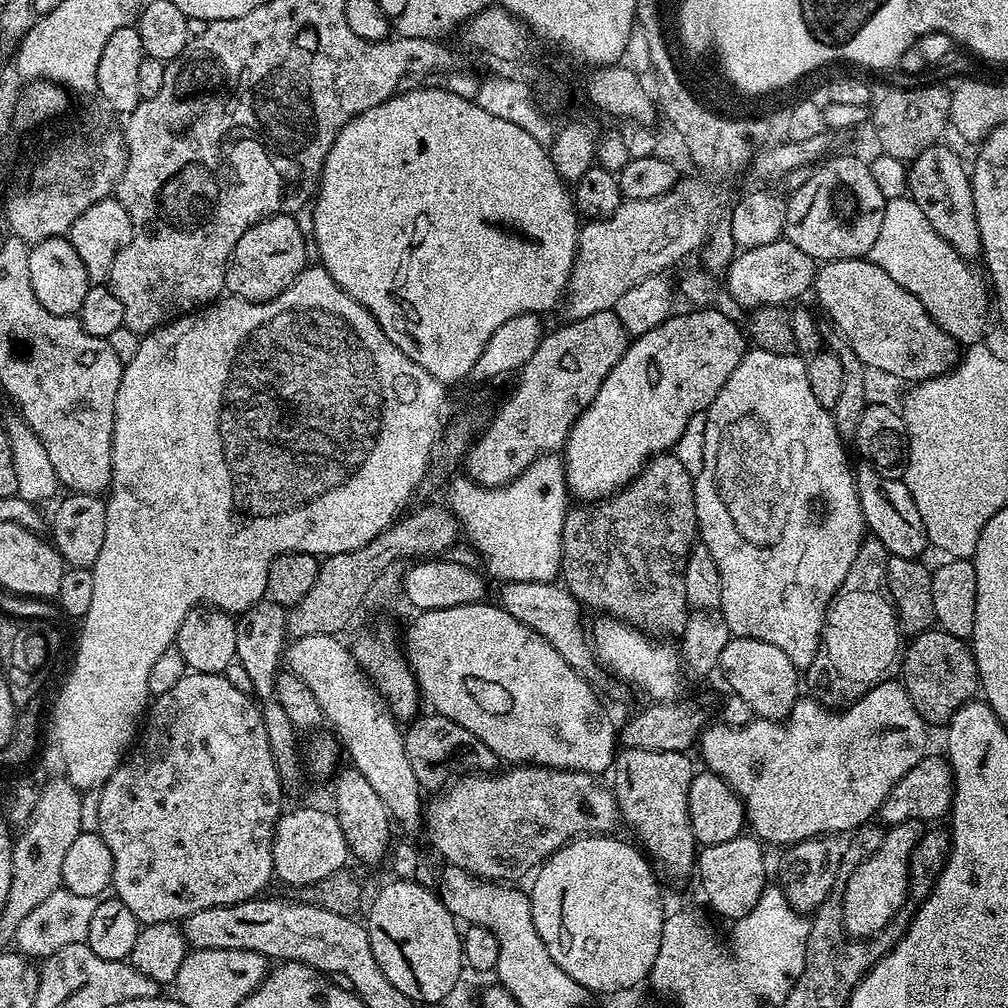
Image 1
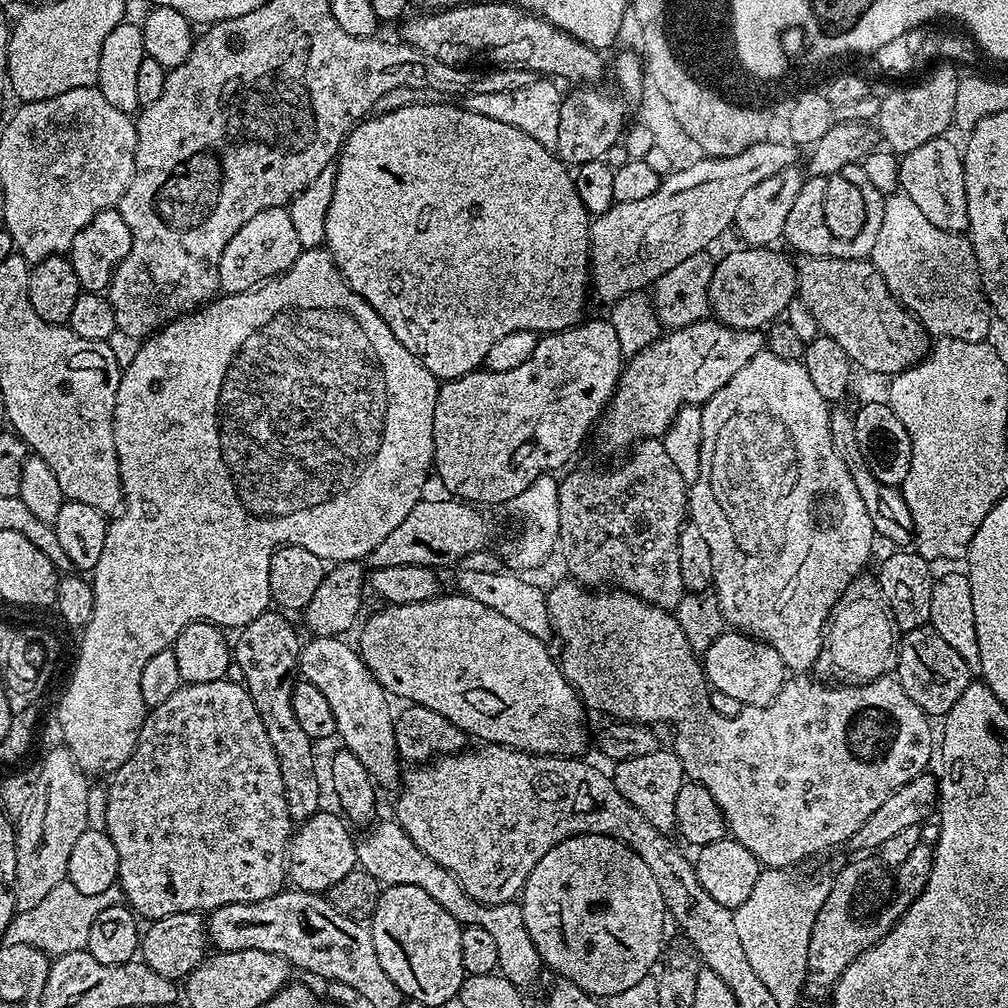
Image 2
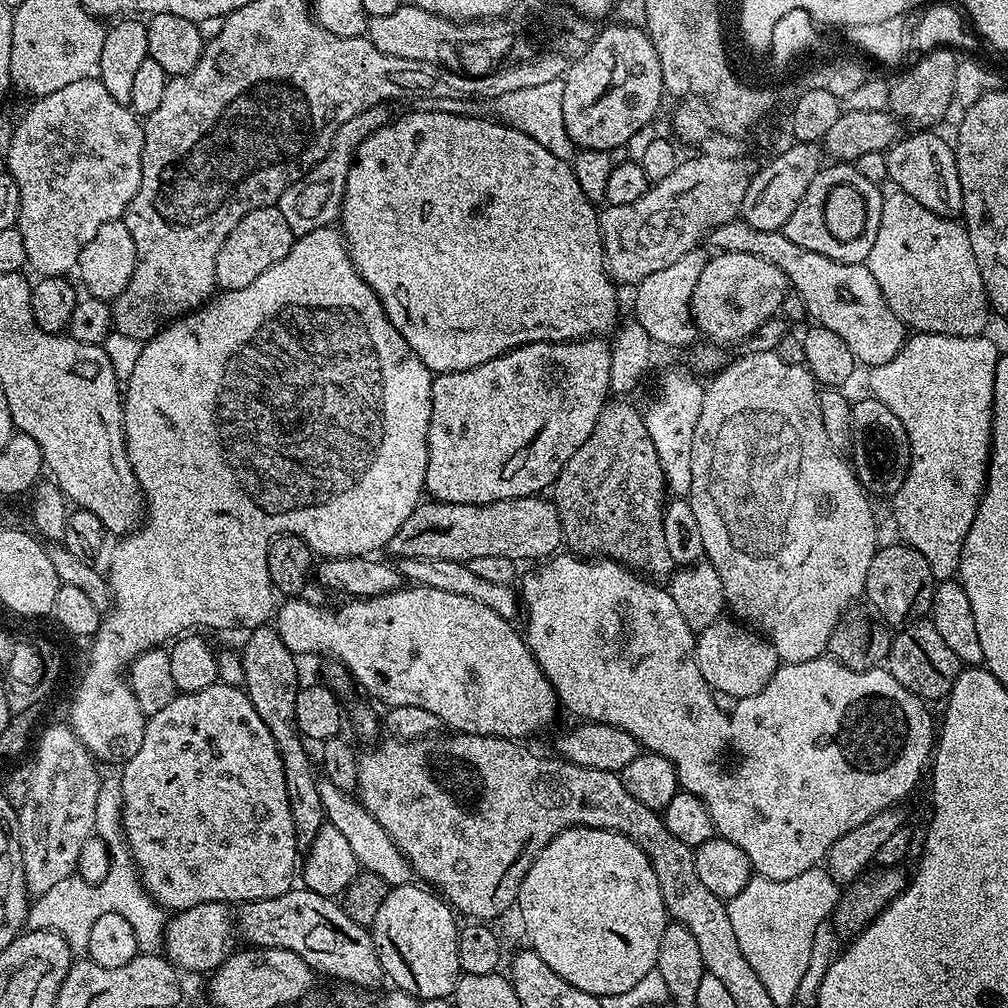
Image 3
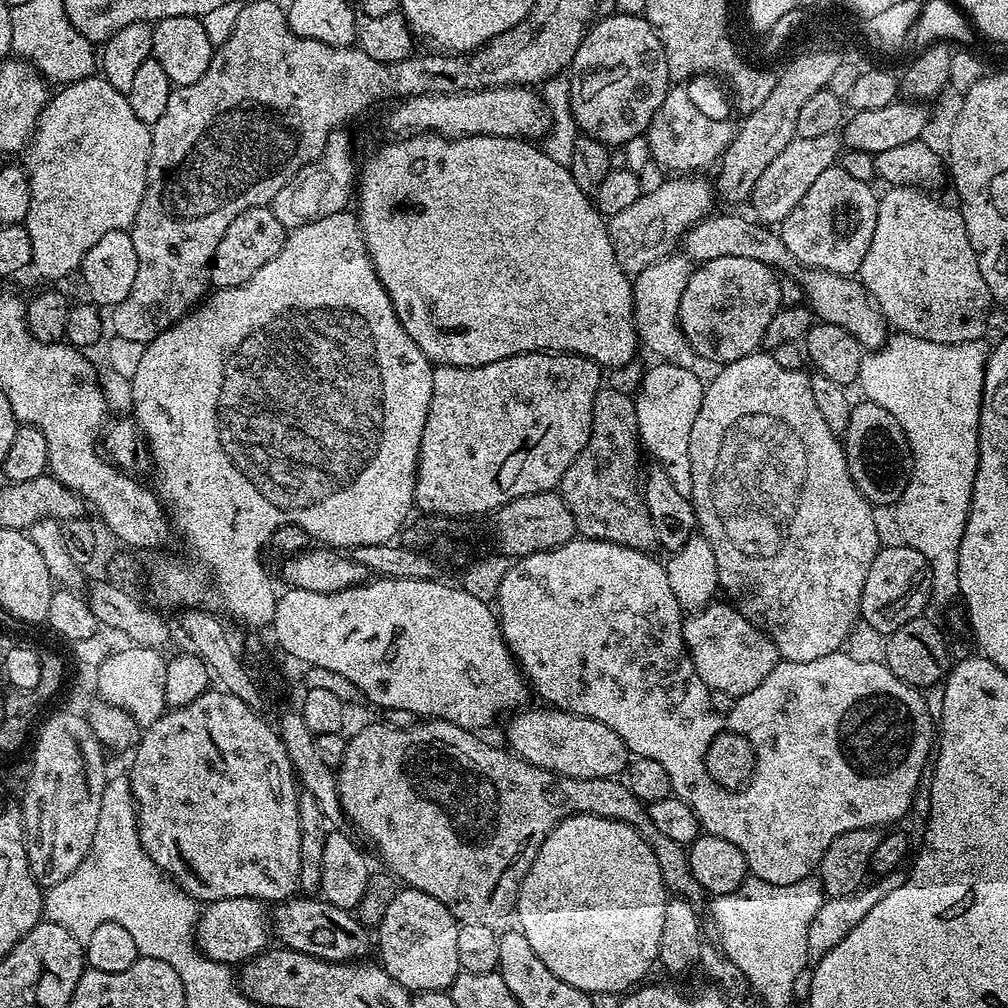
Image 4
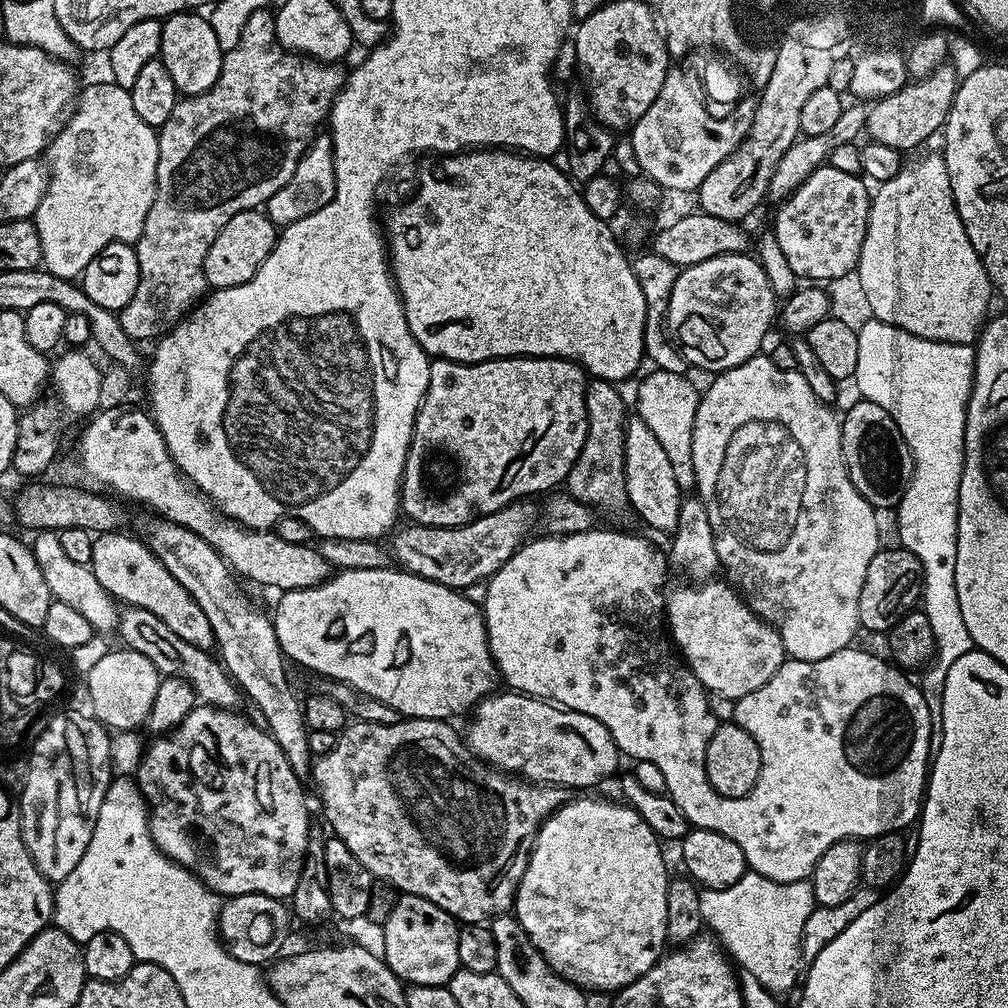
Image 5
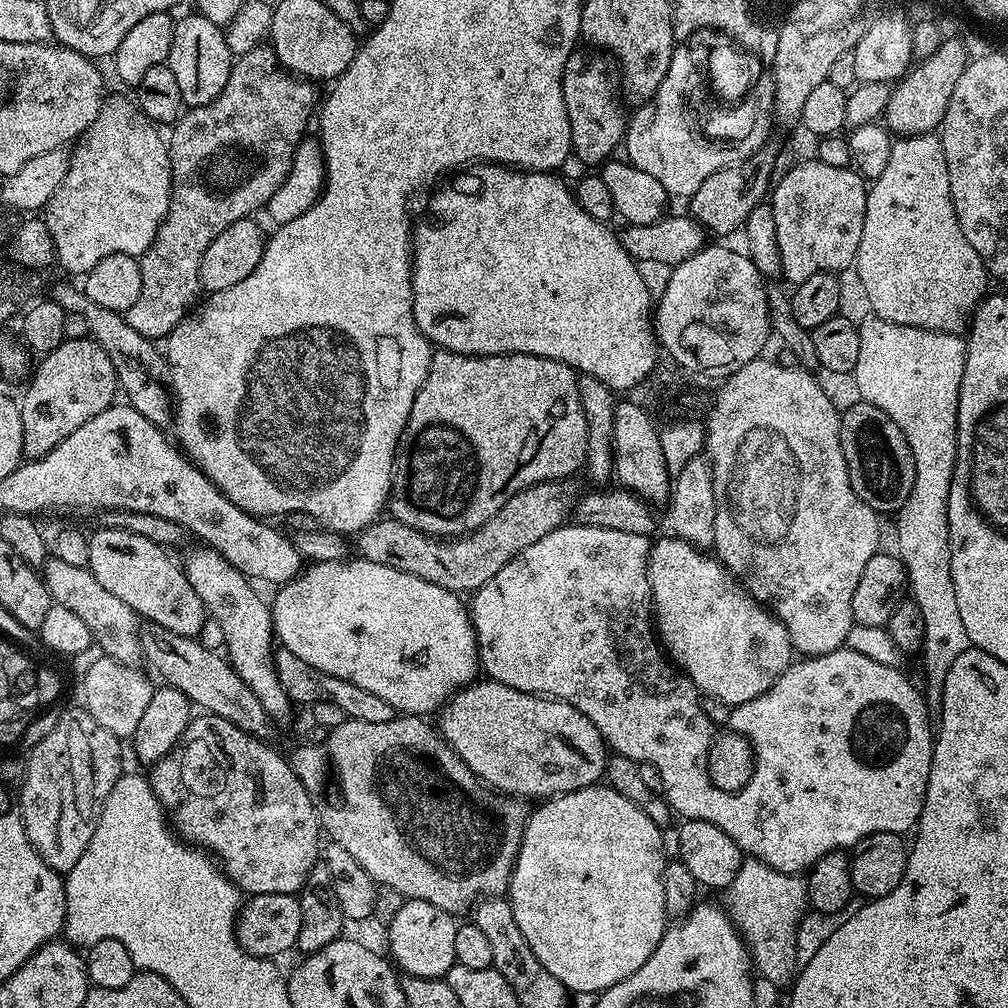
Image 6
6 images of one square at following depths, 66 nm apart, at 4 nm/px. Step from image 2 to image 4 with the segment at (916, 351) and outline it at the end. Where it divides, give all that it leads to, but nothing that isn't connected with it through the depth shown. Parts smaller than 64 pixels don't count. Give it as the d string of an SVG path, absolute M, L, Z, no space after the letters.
M707 215L683 236L682 252L689 260L703 262L714 258L754 258L754 262L762 262L767 268L781 273L784 271L784 274L792 278L798 277L807 307L812 309L817 321L842 326L847 332L854 334L856 341L865 350L878 350L883 346L890 335L889 325L859 279L827 272L821 268L802 271L794 254L786 250L779 231L759 222L748 224L744 216L716 215Z

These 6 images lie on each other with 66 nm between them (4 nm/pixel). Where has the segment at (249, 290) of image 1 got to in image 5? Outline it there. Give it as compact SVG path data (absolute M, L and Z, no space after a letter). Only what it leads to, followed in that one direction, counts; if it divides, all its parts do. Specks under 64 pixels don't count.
M251 208L245 212L234 214L222 230L218 230L218 238L206 250L206 262L204 263L204 277L208 288L229 288L230 286L242 286L242 282L250 282L254 274L258 274L258 266L270 258L270 254L276 248L278 227L269 218L264 210Z

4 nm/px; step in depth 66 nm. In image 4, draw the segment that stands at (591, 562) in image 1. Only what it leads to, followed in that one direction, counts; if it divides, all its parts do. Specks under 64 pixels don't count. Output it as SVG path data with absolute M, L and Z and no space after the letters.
M610 386L601 387L594 398L594 414L590 426L590 438L586 446L570 462L566 474L560 479L558 491L560 497L570 506L570 514L576 519L576 531L586 540L609 540L622 546L641 550L652 550L657 547L656 531L652 516L648 513L642 491L642 468L640 472L640 431L636 421L636 401L622 390Z

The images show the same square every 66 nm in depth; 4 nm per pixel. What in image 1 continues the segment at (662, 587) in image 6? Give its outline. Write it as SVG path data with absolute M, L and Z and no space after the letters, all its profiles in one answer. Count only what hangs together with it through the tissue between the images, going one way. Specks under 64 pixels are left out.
M732 636L722 650L718 672L719 675L724 675L725 682L732 687L731 695L742 697L749 710L766 720L783 721L801 695L801 673L794 662L790 662L790 658L786 658L786 654L778 650L778 646L770 646L770 642Z

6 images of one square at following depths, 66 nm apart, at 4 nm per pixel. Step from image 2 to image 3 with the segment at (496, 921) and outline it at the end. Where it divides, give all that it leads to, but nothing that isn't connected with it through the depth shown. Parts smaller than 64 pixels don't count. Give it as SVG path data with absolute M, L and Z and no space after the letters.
M327 778L320 780L318 794L322 798L327 823L332 824L334 830L339 830L346 837L346 842L350 850L354 850L354 858L363 871L378 874L378 877L384 879L389 886L413 883L412 863L401 854L394 838L390 838L390 834L382 830L380 823L360 805L359 799L338 790L338 786L334 786L334 782L330 782Z

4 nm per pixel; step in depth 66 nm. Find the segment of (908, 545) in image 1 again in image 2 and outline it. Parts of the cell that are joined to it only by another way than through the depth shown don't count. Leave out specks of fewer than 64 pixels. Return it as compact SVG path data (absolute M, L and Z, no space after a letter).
M836 406L829 411L830 442L834 442L834 450L838 450L838 458L846 462L846 470L854 478L854 486L858 486L858 494L862 494L862 502L870 514L870 522L876 527L877 537L886 539L892 546L908 546L913 543L914 529L910 510L904 501L903 491L895 484L883 484L874 478L870 466L866 466L866 458L862 458L862 450L858 450L858 430L854 430L855 415L851 411Z

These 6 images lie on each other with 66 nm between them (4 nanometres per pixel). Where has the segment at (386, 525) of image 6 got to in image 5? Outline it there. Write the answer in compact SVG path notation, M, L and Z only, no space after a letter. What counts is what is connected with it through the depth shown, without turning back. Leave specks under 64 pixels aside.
M521 498L494 514L479 516L457 528L427 528L424 524L413 523L409 523L408 528L397 527L390 536L391 559L405 572L413 572L447 588L468 590L471 584L493 576L533 535L532 525L533 528L537 525L538 508L532 503L531 499Z

